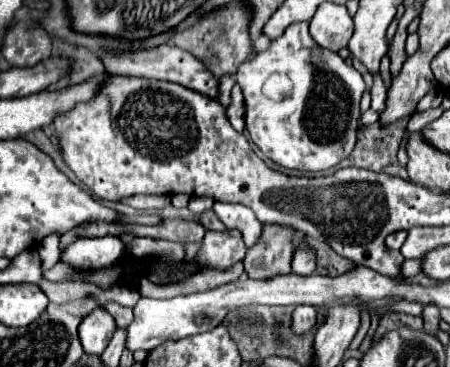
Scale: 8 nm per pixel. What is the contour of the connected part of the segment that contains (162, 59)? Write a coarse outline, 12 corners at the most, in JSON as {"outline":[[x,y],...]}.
{"outline":[[172,44],[104,54],[110,74],[178,82],[218,98],[218,78]]}

